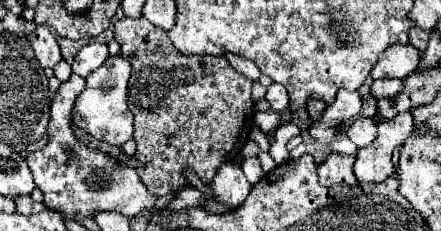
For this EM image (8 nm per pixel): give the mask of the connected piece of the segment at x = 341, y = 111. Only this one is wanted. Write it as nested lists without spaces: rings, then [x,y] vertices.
[[[340,89],[336,95],[336,101],[324,109],[320,119],[316,119],[310,127],[308,133],[326,143],[332,153],[356,153],[356,145],[346,137],[340,135],[340,125],[350,121],[356,113],[362,109],[362,95],[358,91],[348,91]]]

